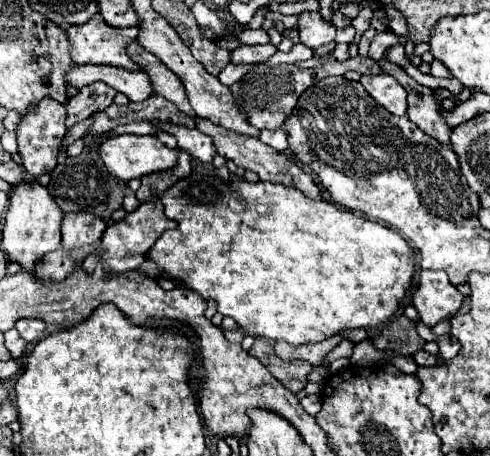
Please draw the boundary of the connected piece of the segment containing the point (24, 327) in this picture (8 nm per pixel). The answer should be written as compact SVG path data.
M20 319L16 323L16 329L18 329L20 337L26 339L28 343L36 343L38 339L42 339L46 335L46 325L44 325L44 321L38 321L38 319Z

